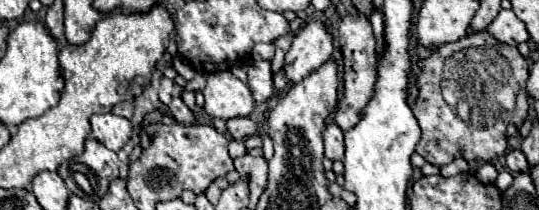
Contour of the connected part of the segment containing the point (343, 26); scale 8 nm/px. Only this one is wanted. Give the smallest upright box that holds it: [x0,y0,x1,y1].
[335,16,377,132]

